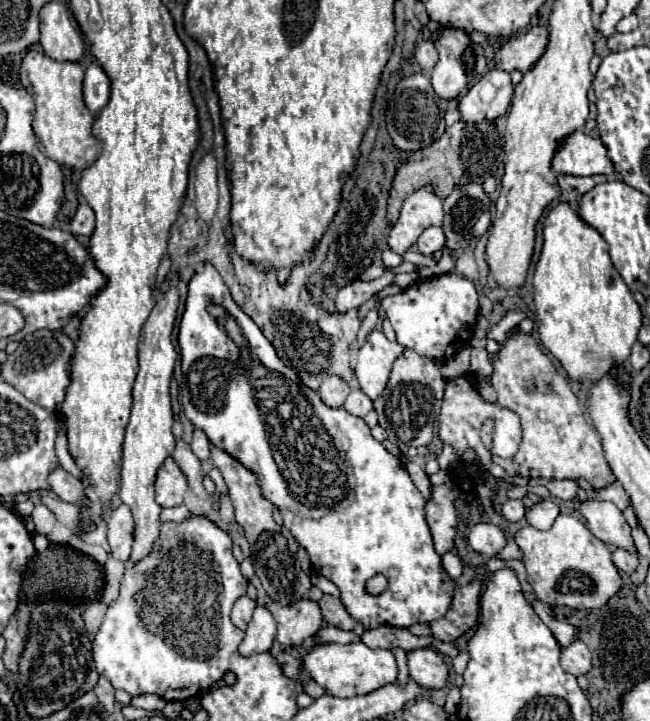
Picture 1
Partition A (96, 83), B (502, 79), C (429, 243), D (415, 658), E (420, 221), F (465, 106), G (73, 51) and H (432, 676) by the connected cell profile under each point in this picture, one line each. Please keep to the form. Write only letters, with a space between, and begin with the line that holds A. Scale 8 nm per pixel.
A
B F
C
D H
E
G

